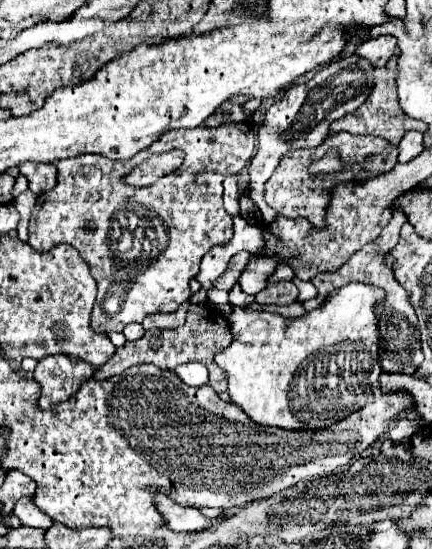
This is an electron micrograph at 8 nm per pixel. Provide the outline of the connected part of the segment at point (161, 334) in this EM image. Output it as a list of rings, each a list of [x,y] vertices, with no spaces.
[[[195,304],[189,308],[187,312],[187,320],[181,328],[175,330],[145,330],[141,340],[127,340],[125,346],[117,348],[115,354],[101,366],[97,368],[97,372],[93,374],[95,380],[107,380],[115,374],[121,374],[123,370],[127,370],[133,364],[155,364],[161,370],[175,370],[179,364],[187,364],[187,362],[201,362],[207,366],[209,370],[209,386],[215,386],[215,390],[221,394],[225,392],[225,372],[215,364],[213,354],[219,348],[225,348],[231,342],[231,332],[229,332],[229,322],[211,306],[207,304]]]

